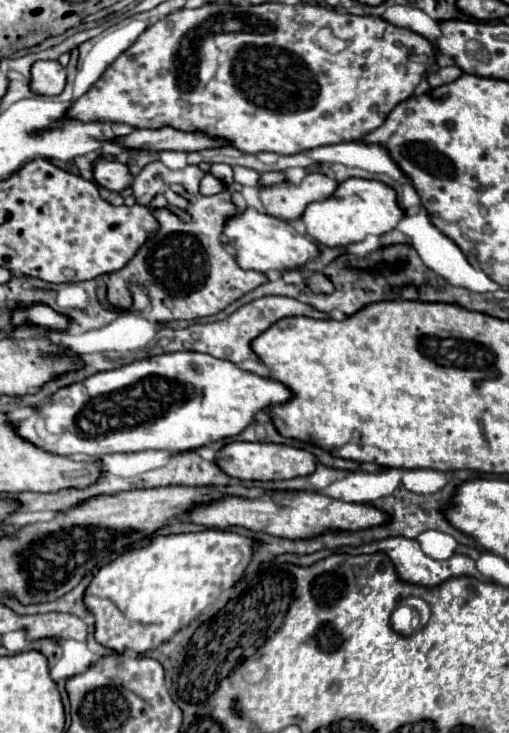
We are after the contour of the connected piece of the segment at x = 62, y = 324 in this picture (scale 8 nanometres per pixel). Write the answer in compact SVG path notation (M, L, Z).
M33 302L29 306L17 304L17 308L11 312L11 326L21 328L21 326L33 326L41 328L45 332L63 332L69 328L69 316L55 312L51 306L43 302Z

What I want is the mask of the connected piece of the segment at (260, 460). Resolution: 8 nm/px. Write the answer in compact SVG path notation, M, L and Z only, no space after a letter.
M229 442L217 456L215 464L231 478L239 480L285 480L295 476L307 476L315 470L315 456L307 450L285 446L285 444L267 444L267 442Z

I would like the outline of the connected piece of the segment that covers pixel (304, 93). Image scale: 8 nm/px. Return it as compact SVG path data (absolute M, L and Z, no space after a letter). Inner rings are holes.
M213 2L213 4L203 4L201 8L189 10L189 8L181 8L179 12L173 12L165 18L161 18L159 22L155 22L153 26L149 26L137 40L135 44L125 50L105 72L103 76L89 88L89 92L85 96L81 96L79 100L75 100L69 108L69 116L83 120L83 122L125 122L131 124L133 128L163 128L163 126L171 126L175 130L183 130L183 132L201 132L205 136L211 138L219 138L229 142L233 148L241 150L241 152L249 152L249 154L259 154L259 152L277 152L277 154L299 154L317 146L327 146L327 144L339 144L339 142L351 142L351 140L361 140L363 136L367 136L371 130L379 128L389 112L403 100L411 98L415 86L421 82L423 74L429 70L429 66L435 62L435 50L431 46L431 42L407 28L399 28L393 26L389 22L385 22L383 18L375 18L375 16L355 16L355 14L339 14L335 10L331 10L329 6L319 6L319 4L279 4L279 2L265 2L265 4L257 4L257 6L237 6L237 4L229 4L229 2ZM297 16L303 16L301 22L297 22ZM329 24L333 34L343 38L347 42L347 46L337 52L331 54L327 50L319 50L319 46L313 42L313 36L317 34L319 26Z

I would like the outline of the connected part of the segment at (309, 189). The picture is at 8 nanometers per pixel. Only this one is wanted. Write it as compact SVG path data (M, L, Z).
M307 174L301 186L295 184L275 184L261 190L261 202L267 208L267 214L281 220L297 220L303 216L307 204L315 200L327 200L339 182L327 178L325 174Z

